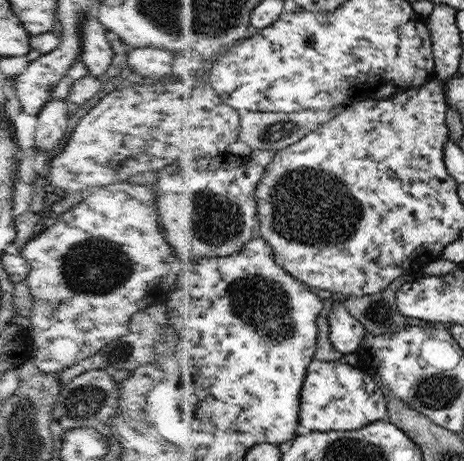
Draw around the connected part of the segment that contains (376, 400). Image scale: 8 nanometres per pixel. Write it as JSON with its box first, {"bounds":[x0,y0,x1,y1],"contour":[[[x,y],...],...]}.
{"bounds":[301,359,390,432],"contour":[[[316,359],[309,366],[302,391],[301,427],[309,432],[349,431],[390,416],[389,400],[372,373],[352,364]]]}

